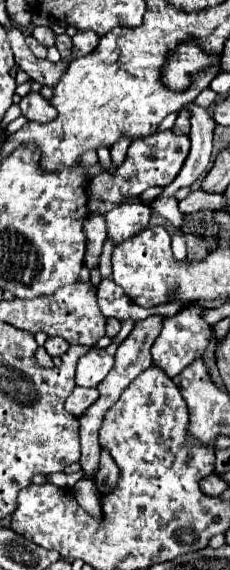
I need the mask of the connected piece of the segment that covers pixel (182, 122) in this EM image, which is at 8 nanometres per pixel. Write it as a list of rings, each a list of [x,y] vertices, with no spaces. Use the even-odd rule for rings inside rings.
[[[182,109],[182,111],[178,113],[178,119],[176,119],[176,123],[174,123],[174,131],[176,131],[176,133],[190,133],[190,111]]]

